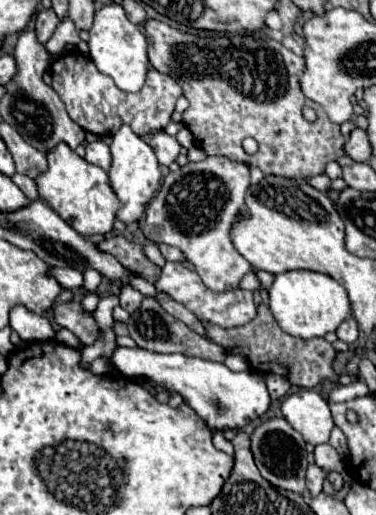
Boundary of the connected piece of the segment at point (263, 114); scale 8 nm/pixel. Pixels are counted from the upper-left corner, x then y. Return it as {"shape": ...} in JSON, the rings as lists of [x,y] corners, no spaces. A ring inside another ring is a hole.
{"shape":[[[148,20],[144,26],[148,40],[148,58],[150,64],[164,74],[170,74],[184,88],[184,96],[190,106],[182,114],[184,126],[192,132],[196,144],[206,154],[220,154],[230,160],[242,162],[250,168],[260,168],[264,174],[284,176],[292,180],[312,178],[316,174],[324,174],[324,168],[330,160],[338,160],[344,154],[344,144],[348,136],[340,132],[340,126],[330,122],[320,104],[308,100],[302,94],[300,78],[306,70],[304,58],[296,56],[292,50],[284,48],[276,40],[256,40],[248,34],[208,34],[208,36],[192,36],[182,34],[180,30],[158,22]],[[310,106],[316,110],[316,122],[308,122],[302,116],[302,108]],[[246,136],[256,138],[258,152],[254,156],[246,154],[242,148],[242,140]]]}

